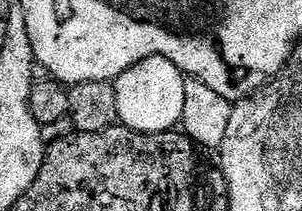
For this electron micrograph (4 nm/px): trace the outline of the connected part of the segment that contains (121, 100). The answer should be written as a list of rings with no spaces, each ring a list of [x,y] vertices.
[[[150,56],[122,72],[122,76],[114,80],[119,125],[137,130],[139,134],[164,134],[167,130],[176,130],[184,121],[185,77],[184,71],[162,56]]]

